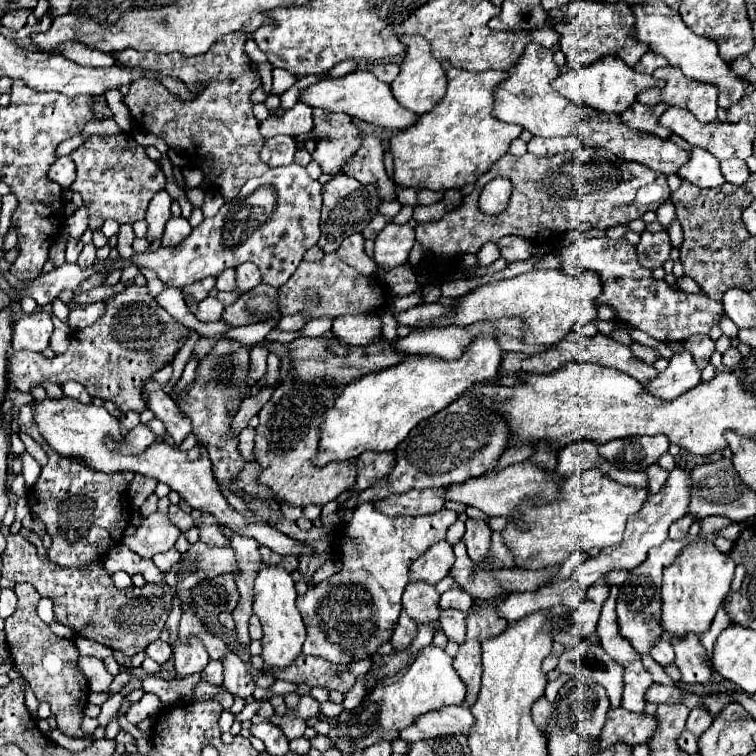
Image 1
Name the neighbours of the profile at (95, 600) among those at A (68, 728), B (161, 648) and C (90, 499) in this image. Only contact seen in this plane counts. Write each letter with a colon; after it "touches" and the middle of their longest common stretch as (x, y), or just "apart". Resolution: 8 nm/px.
A: touches (31, 586)
B: touches (151, 643)
C: touches (72, 566)

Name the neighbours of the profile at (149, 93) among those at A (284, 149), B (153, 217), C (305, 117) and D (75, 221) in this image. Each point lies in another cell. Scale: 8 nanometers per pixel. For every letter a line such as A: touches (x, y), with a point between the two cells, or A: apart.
A: touches (260, 158)
B: apart
C: touches (260, 132)
D: apart

